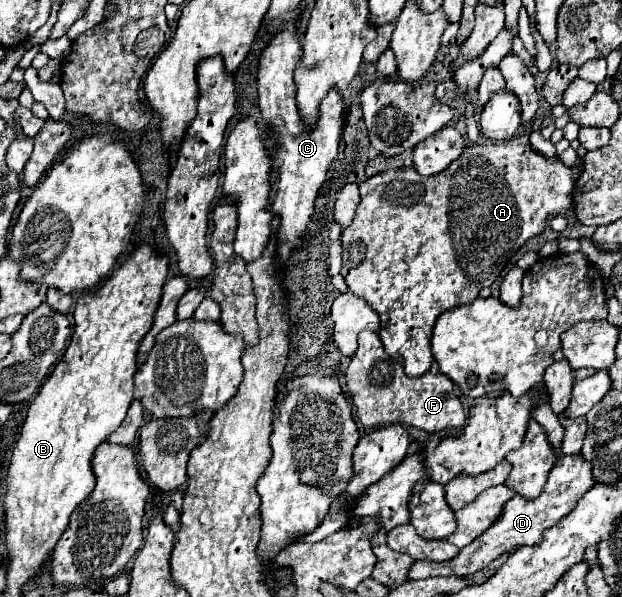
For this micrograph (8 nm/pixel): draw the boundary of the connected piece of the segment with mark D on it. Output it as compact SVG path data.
M563 457L553 471L549 473L549 479L543 487L543 493L537 499L523 499L521 495L513 495L509 503L505 503L505 511L501 513L501 519L485 531L485 535L477 537L473 543L463 547L457 557L445 563L433 563L433 561L413 561L407 573L407 581L427 579L427 577L465 577L481 571L487 567L493 559L501 557L503 553L511 553L523 545L537 545L541 543L541 535L545 529L557 525L565 515L569 515L577 501L593 487L593 475L591 475L591 463L579 457Z

